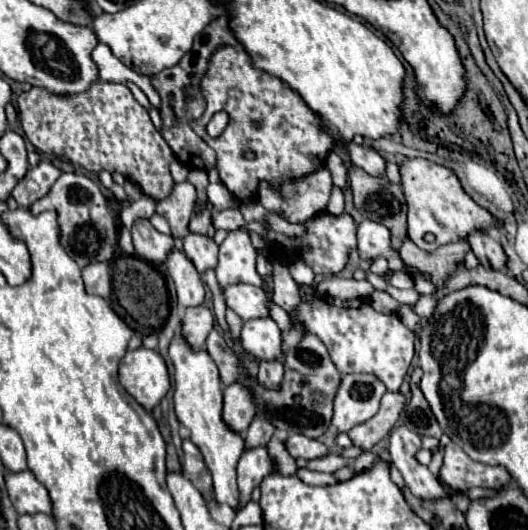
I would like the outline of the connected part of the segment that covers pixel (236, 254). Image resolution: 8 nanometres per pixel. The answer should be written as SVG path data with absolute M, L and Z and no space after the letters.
M233 230L219 246L219 264L215 268L219 286L227 282L243 282L261 287L263 282L256 270L257 250L245 230Z

